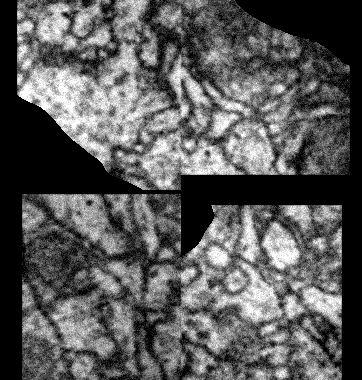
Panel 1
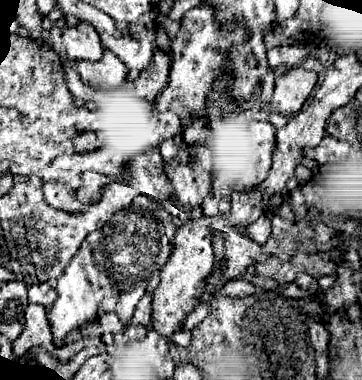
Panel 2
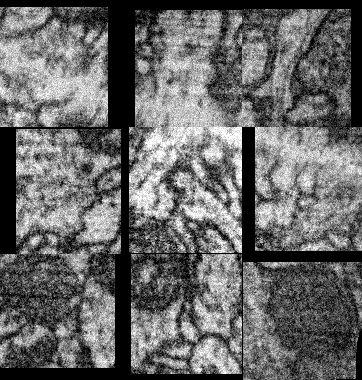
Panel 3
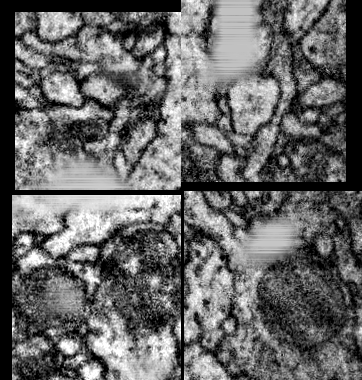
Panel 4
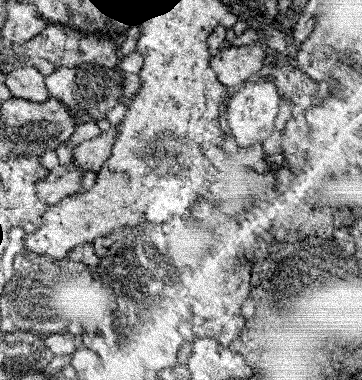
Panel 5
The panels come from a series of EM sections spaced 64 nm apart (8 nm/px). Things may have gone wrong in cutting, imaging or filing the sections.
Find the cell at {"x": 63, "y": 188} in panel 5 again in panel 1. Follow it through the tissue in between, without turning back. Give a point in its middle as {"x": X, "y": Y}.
{"x": 151, "y": 52}

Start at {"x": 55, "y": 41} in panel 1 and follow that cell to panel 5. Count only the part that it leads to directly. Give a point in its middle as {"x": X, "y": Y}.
{"x": 23, "y": 83}

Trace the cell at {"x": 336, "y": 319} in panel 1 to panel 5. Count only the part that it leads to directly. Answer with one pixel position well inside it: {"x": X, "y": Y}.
{"x": 252, "y": 111}

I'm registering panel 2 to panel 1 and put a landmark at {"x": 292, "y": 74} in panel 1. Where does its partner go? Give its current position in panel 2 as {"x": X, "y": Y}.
{"x": 341, "y": 291}

